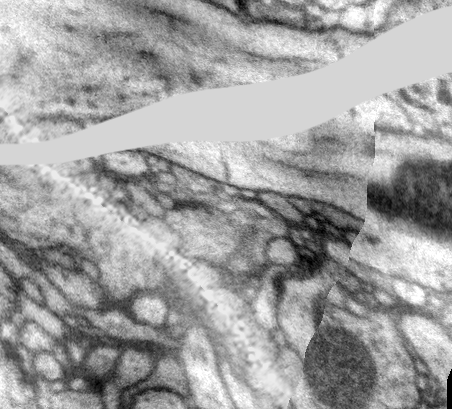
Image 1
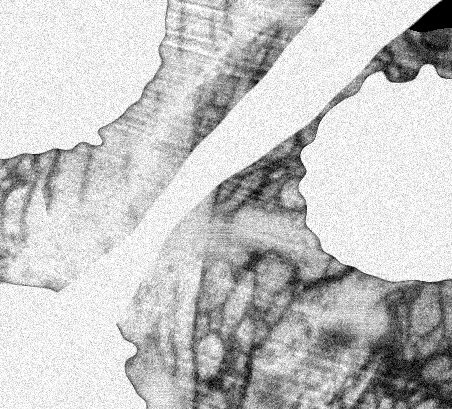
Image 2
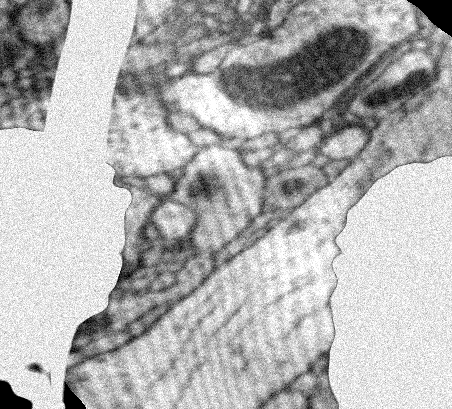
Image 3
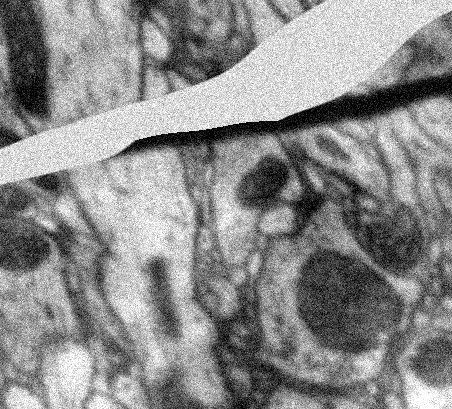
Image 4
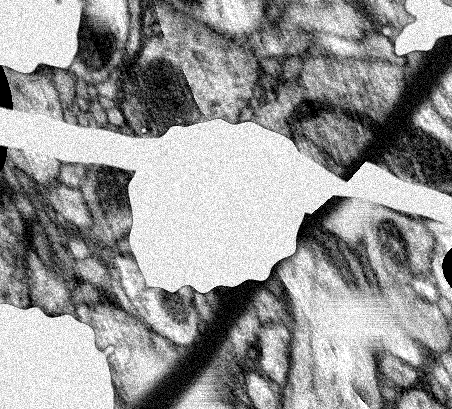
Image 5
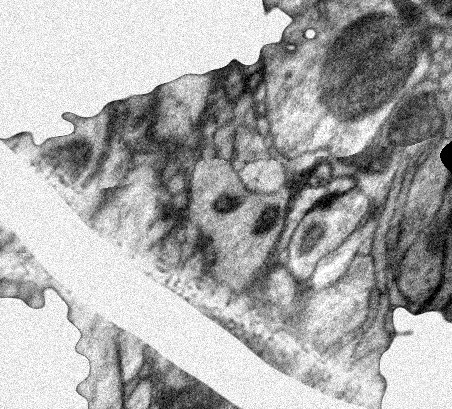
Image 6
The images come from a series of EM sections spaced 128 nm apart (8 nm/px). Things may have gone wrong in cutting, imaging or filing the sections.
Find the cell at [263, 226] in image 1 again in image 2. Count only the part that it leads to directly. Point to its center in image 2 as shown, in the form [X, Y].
[272, 274]

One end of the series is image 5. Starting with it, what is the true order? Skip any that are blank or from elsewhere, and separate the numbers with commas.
5, 6, 4, 1, 2, 3

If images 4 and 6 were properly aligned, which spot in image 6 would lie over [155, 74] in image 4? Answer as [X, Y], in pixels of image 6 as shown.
[139, 367]

